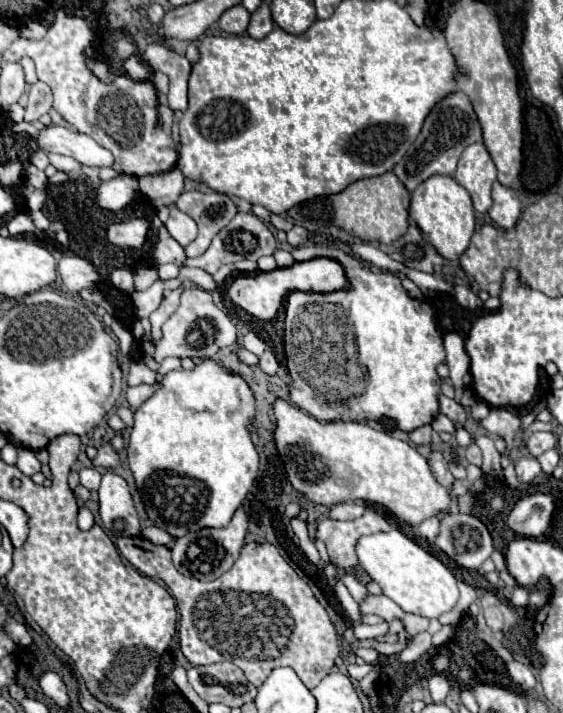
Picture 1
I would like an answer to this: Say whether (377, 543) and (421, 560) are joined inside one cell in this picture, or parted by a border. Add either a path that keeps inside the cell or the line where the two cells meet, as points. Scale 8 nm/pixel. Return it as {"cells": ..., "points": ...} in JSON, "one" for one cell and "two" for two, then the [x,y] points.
{"cells":"one","points":[[398,553]]}

